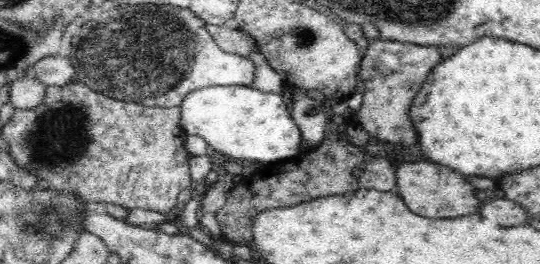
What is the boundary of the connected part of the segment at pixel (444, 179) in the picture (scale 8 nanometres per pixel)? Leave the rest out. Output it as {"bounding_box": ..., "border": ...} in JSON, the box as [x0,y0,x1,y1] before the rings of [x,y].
{"bounding_box":[395,163,480,219],"border":[[[406,163],[396,168],[395,192],[404,200],[406,207],[416,215],[430,217],[430,219],[460,217],[468,213],[476,213],[480,201],[474,195],[470,183],[462,179],[458,173],[444,165],[436,163]]]}

